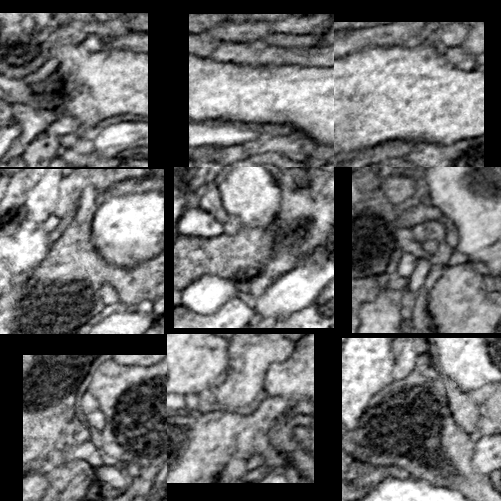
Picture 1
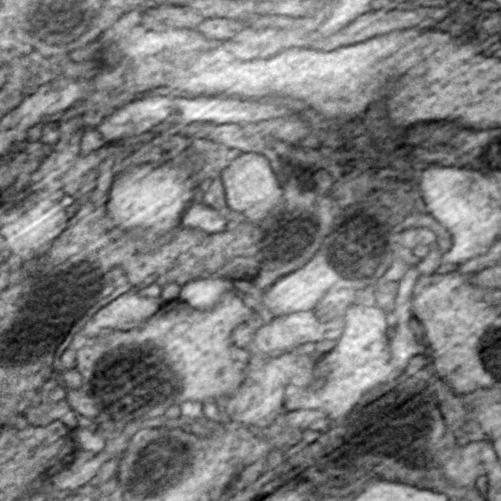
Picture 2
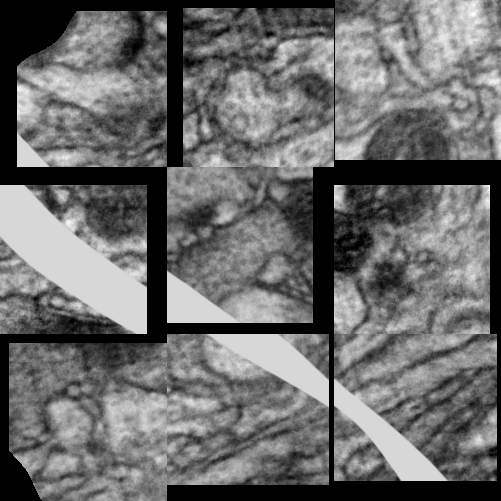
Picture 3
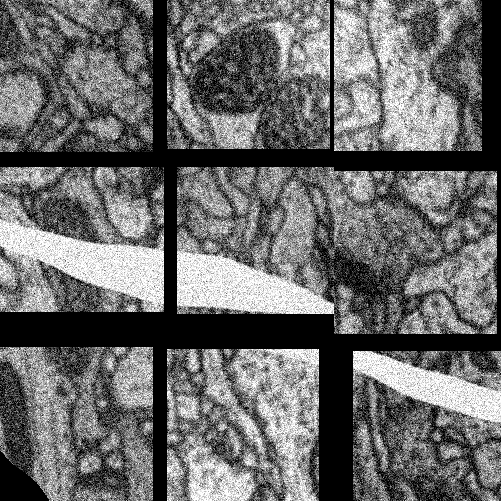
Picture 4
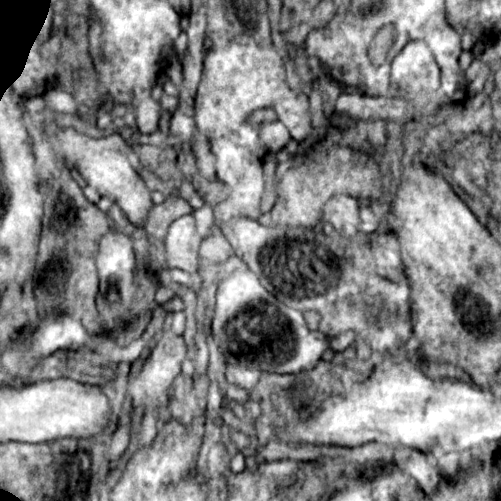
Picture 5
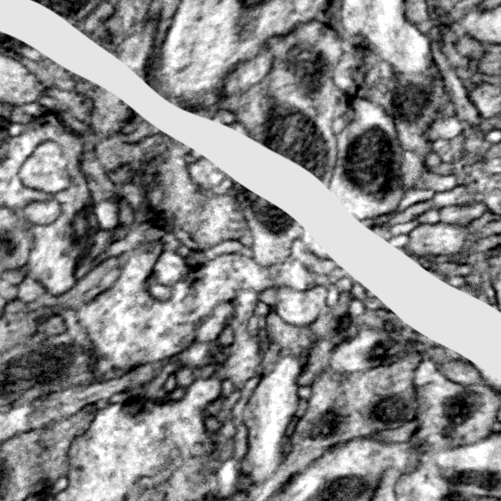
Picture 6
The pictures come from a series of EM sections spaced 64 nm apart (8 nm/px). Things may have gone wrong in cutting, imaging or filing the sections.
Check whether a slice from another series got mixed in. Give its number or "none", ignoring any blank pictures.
none

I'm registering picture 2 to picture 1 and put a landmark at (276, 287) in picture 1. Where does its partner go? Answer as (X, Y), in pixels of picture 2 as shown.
(275, 288)

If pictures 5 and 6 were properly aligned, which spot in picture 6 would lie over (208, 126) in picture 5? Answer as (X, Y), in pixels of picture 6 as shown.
(190, 329)

